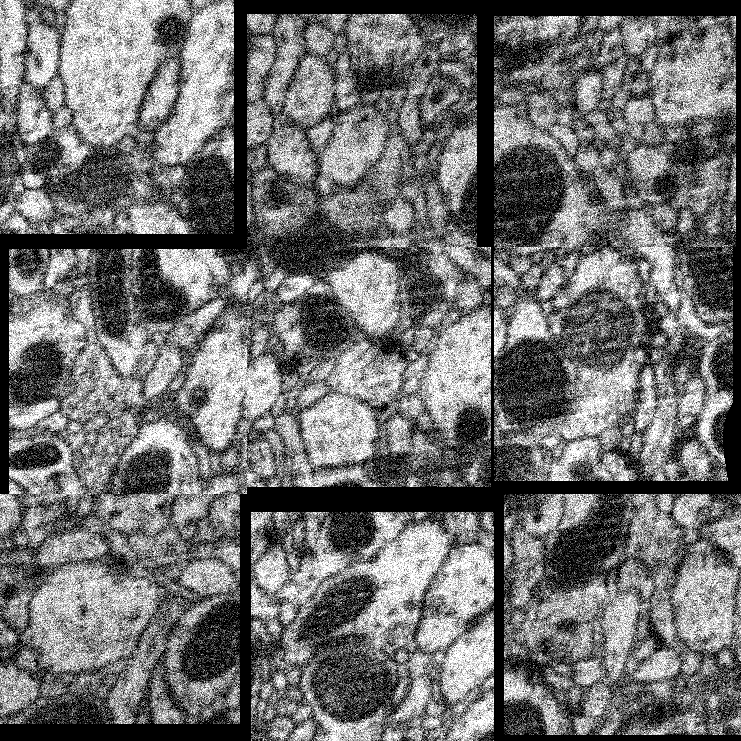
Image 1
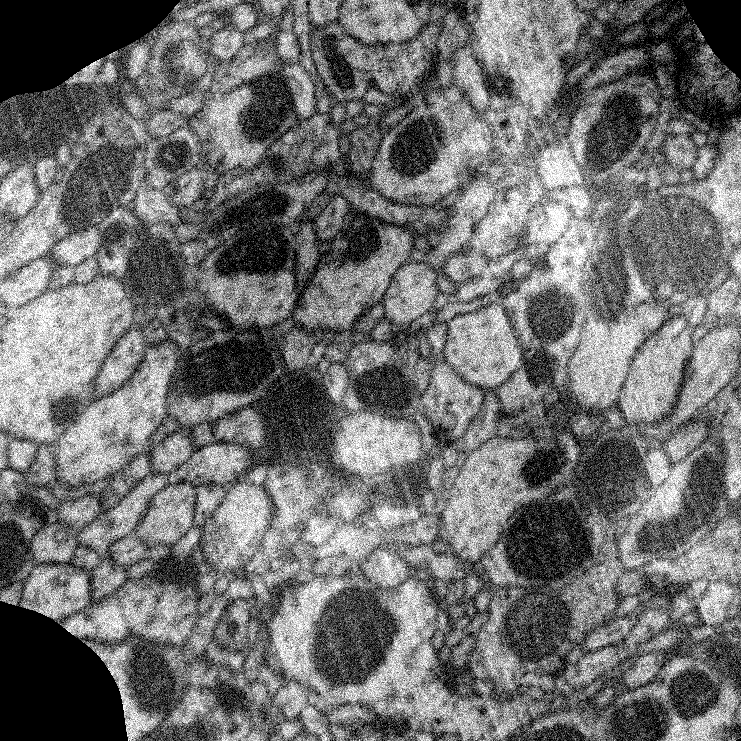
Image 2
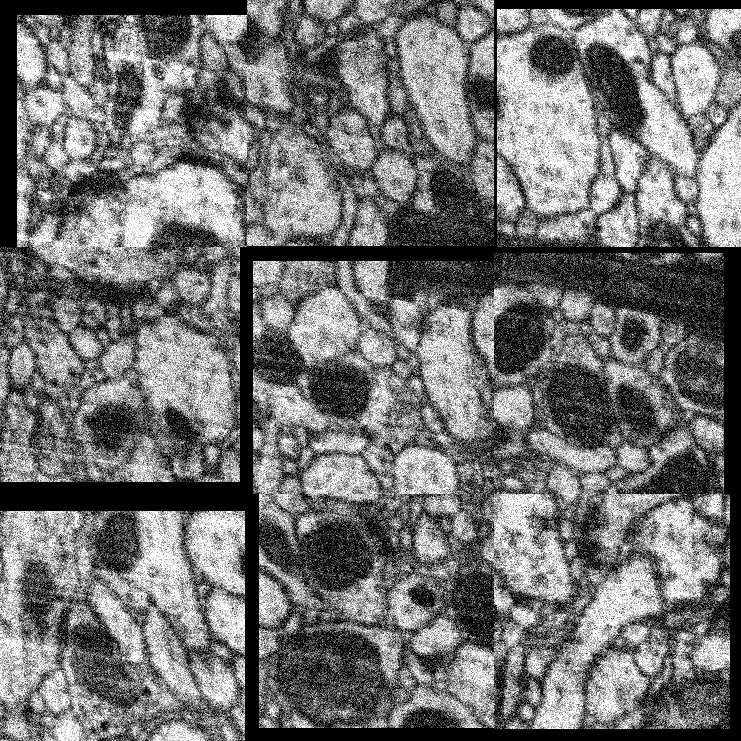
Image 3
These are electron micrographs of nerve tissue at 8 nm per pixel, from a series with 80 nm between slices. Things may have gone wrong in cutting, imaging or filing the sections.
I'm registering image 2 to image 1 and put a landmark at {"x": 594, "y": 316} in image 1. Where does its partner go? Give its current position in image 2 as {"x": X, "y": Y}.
{"x": 521, "y": 627}

